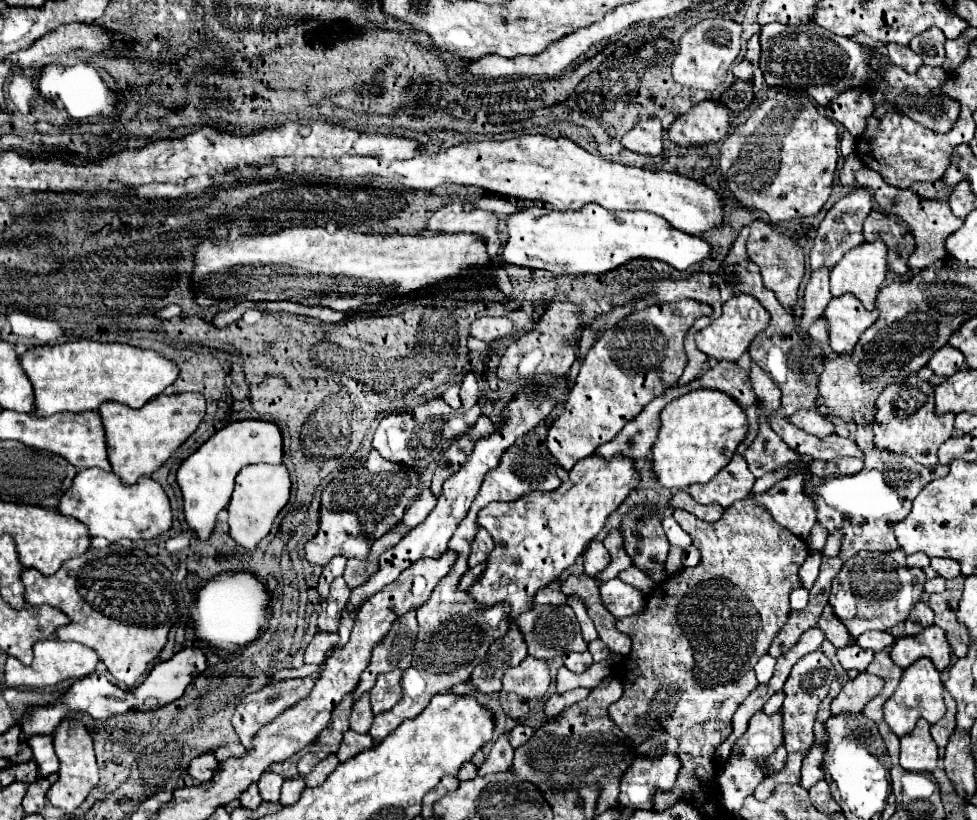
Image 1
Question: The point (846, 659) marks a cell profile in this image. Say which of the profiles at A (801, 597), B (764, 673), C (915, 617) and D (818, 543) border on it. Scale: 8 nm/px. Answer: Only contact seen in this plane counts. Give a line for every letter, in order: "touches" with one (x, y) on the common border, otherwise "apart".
A: apart
B: apart
C: apart
D: apart

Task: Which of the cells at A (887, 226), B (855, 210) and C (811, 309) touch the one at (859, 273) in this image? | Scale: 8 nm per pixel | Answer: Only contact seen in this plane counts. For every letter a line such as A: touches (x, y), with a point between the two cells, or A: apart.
A: touches (884, 246)
B: touches (846, 254)
C: touches (829, 284)

